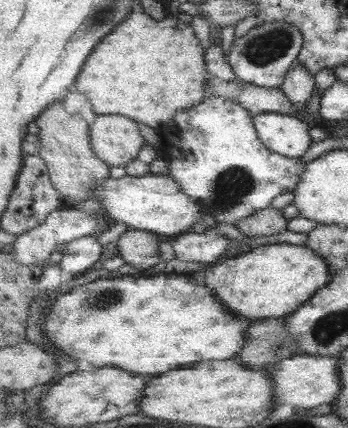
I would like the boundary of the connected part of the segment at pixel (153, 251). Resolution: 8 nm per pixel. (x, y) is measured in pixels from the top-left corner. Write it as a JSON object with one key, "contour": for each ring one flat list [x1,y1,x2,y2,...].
{"contour":[[131,229,117,239,117,248,121,258,135,269,153,269,163,261,161,240,155,233]]}

